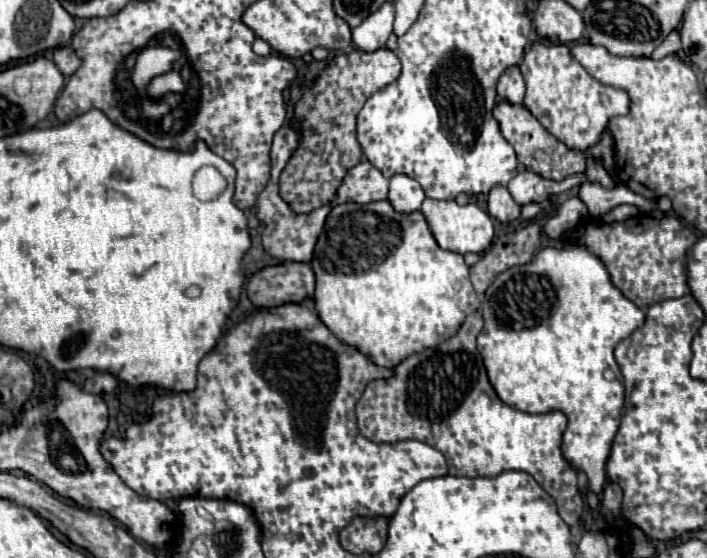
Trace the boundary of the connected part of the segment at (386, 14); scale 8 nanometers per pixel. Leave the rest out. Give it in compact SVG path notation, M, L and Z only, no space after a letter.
M384 2L374 14L370 14L360 26L352 30L352 44L360 50L374 52L382 48L392 34L394 22L394 4Z

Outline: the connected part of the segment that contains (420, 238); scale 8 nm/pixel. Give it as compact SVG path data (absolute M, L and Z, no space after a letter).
M388 200L334 206L326 218L310 266L316 274L314 302L322 322L336 338L358 346L358 350L374 358L374 364L384 368L398 366L402 358L418 354L418 350L438 346L438 342L456 334L464 318L480 306L464 258L438 246L420 210L402 214L396 212Z

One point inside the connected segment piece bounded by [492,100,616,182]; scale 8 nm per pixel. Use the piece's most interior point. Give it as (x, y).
(536, 148)

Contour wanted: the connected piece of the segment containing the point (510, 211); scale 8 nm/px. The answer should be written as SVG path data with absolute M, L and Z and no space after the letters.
M494 186L494 190L490 190L488 212L500 222L514 222L520 218L520 206L514 202L506 186Z

